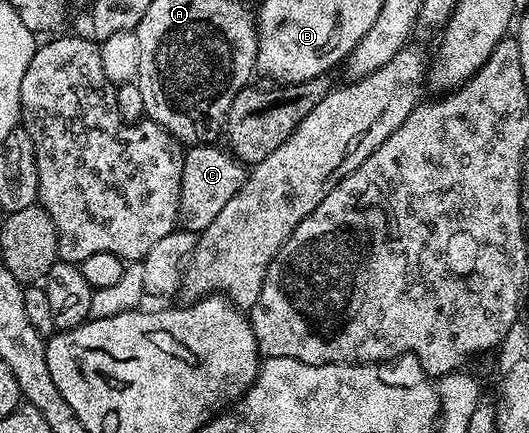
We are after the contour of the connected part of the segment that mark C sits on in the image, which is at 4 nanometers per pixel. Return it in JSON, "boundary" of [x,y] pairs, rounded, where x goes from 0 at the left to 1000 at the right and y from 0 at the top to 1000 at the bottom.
{"boundary":[[[365,333],[350,346],[346,370],[346,416],[342,418],[342,492],[338,513],[344,524],[378,536],[422,490],[429,462],[452,443],[452,434],[463,420],[465,386],[452,367],[442,365],[431,344],[410,333]]]}

